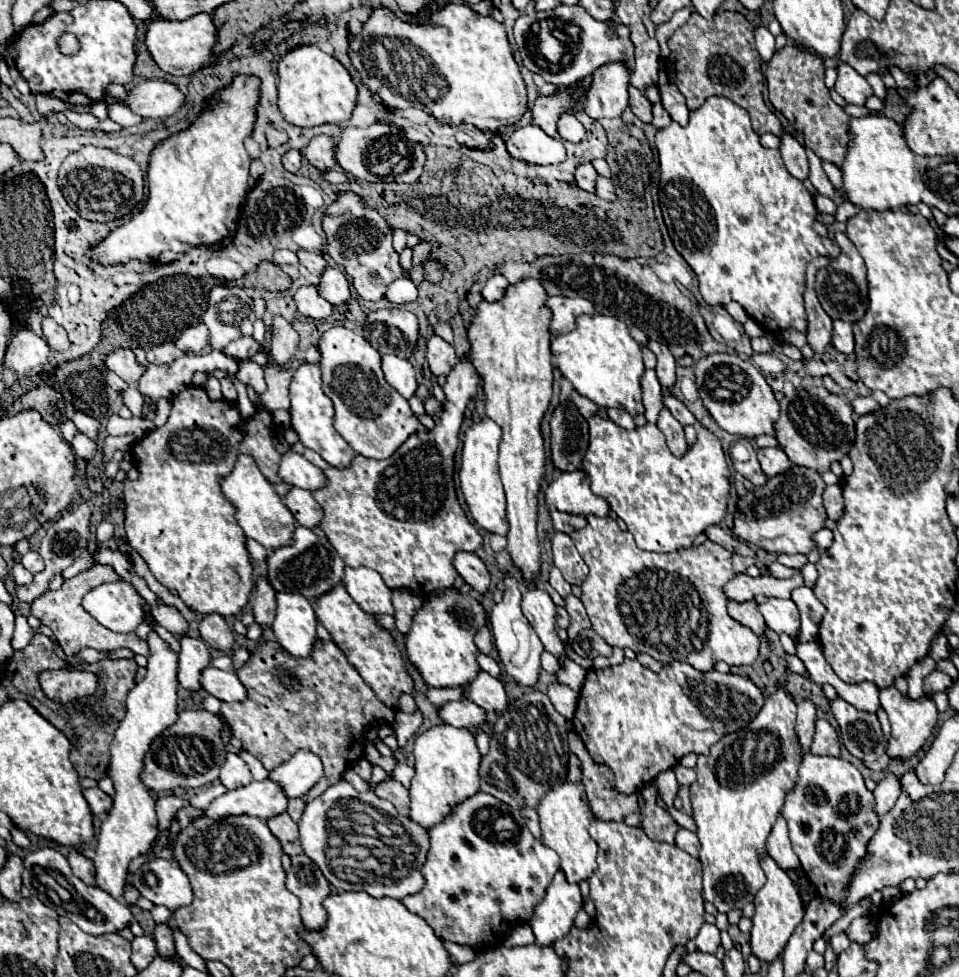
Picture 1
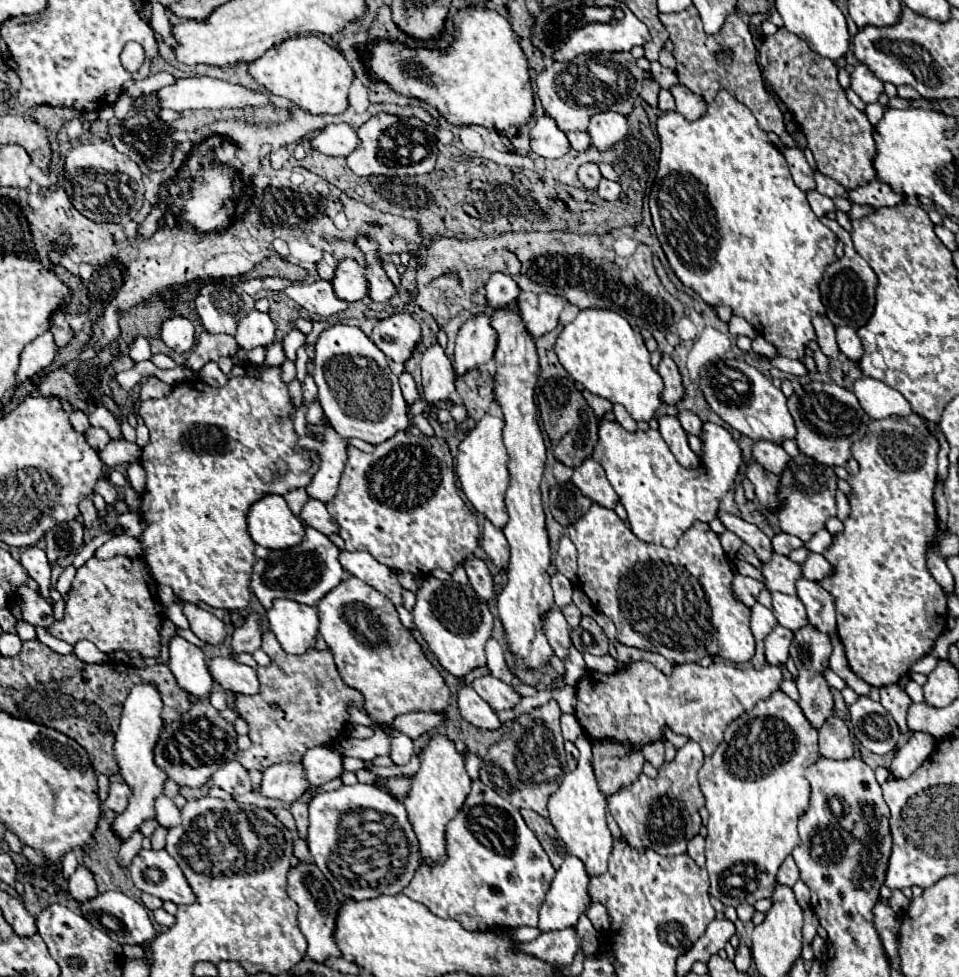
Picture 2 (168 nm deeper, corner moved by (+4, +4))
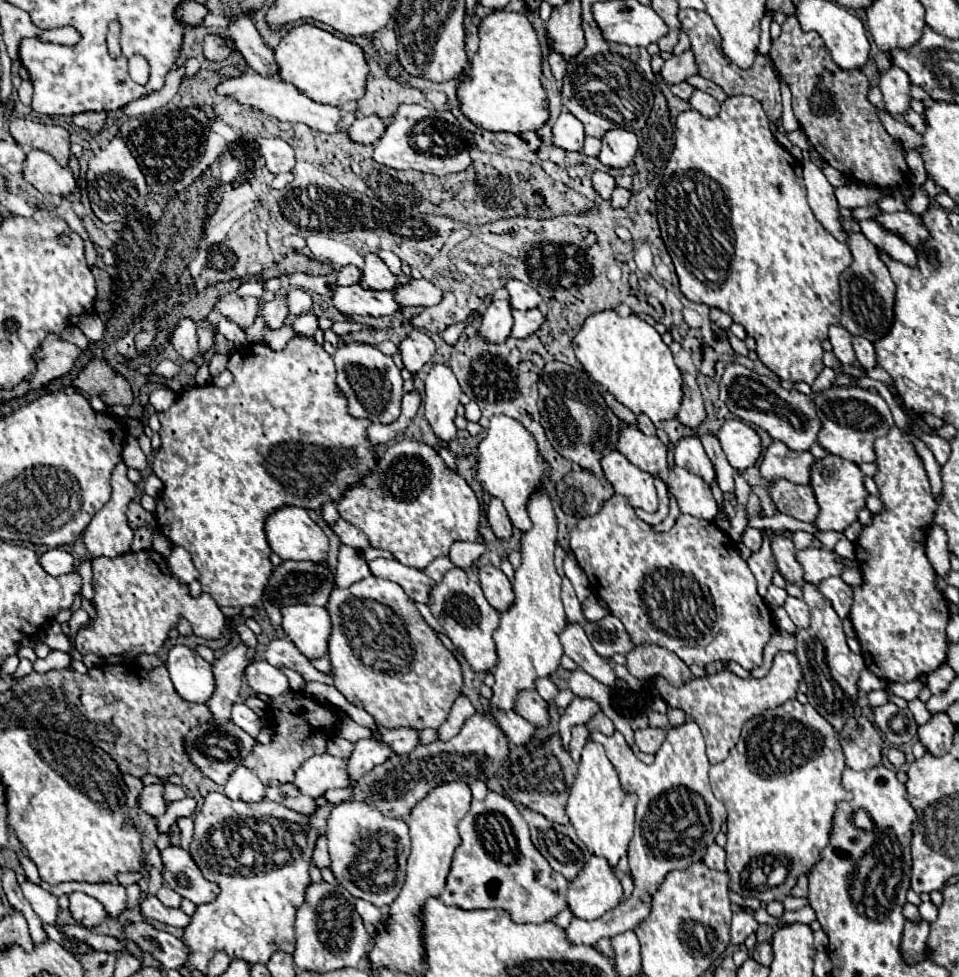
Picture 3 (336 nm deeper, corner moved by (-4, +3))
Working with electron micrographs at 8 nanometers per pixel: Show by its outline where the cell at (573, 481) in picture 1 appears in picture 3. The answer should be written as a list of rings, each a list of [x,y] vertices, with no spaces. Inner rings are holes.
[[[611,451],[601,459],[603,475],[613,485],[617,495],[627,497],[631,507],[641,507],[647,513],[655,513],[659,507],[657,489],[651,475],[645,475],[641,469],[633,467],[623,455]]]

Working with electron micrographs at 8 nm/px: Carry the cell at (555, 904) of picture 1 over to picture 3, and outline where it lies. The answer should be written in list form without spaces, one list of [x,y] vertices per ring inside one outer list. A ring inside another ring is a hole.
[[[591,857],[569,883],[567,905],[577,919],[593,921],[621,903],[623,889],[615,871],[601,857]]]

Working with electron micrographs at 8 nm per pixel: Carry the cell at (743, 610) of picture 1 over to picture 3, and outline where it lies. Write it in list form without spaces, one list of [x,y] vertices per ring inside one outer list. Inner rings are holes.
[[[763,531],[763,547],[757,553],[753,553],[747,561],[751,573],[757,579],[757,591],[759,591],[761,597],[765,597],[767,587],[771,585],[771,577],[777,571],[775,557],[773,557],[771,545],[769,545],[769,535],[771,535],[771,531]]]

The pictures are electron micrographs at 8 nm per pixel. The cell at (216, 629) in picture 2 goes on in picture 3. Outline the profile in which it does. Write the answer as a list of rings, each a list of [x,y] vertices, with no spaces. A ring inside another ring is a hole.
[[[157,551],[125,553],[119,557],[93,559],[93,599],[95,619],[89,627],[77,631],[75,643],[81,655],[95,653],[99,657],[121,655],[125,651],[133,655],[157,653],[168,638],[177,617],[185,617],[195,635],[203,639],[221,639],[225,629],[225,615],[213,603],[213,599],[201,593],[197,599],[189,597],[189,587],[175,581],[163,555]]]

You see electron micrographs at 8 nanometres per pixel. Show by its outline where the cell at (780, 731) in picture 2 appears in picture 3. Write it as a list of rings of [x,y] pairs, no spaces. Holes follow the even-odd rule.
[[[791,699],[777,709],[765,711],[761,719],[753,719],[745,725],[741,741],[729,751],[729,757],[717,765],[711,765],[709,779],[713,793],[727,809],[727,873],[729,873],[729,891],[749,897],[747,883],[741,883],[741,873],[751,859],[759,855],[775,855],[789,859],[787,879],[765,891],[751,891],[761,903],[783,901],[797,877],[807,873],[813,863],[819,859],[819,851],[829,843],[829,827],[833,811],[841,799],[849,799],[849,793],[841,787],[841,773],[845,769],[845,759],[841,755],[839,733],[809,705],[801,705],[797,699]]]

